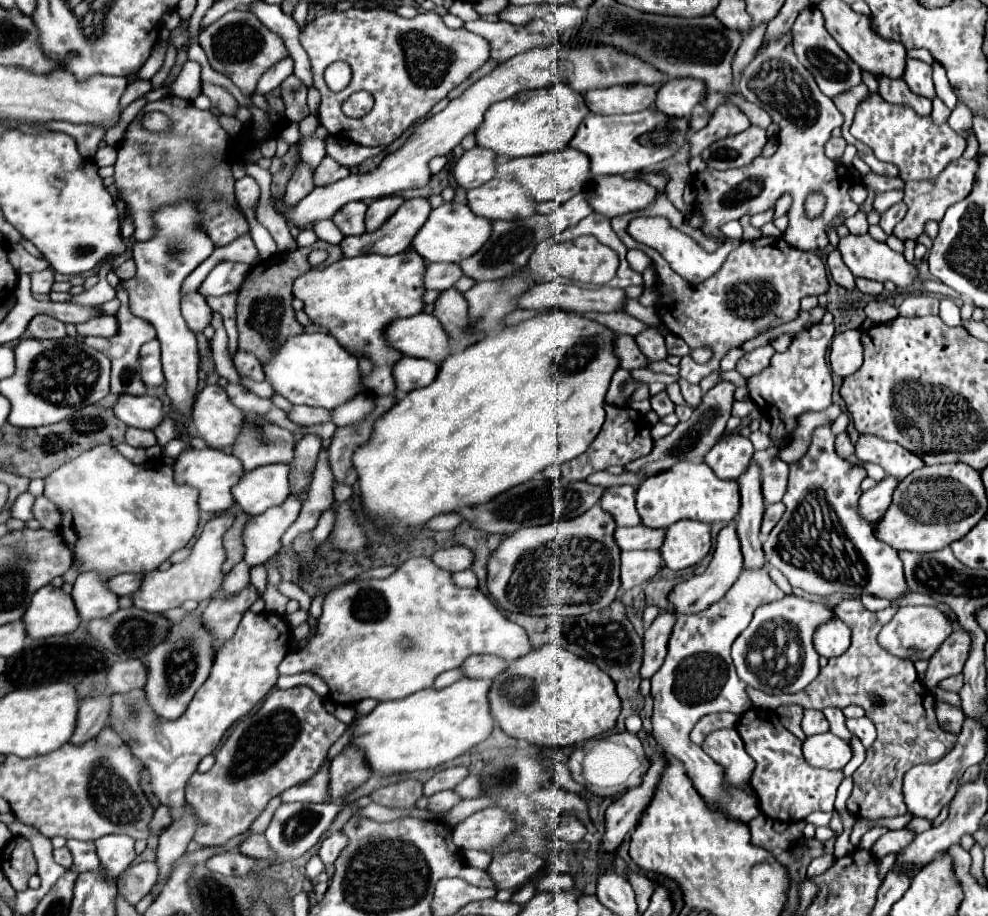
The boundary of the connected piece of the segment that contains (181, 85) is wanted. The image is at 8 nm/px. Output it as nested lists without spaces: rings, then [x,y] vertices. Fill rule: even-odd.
[[[186,61],[180,75],[176,81],[170,85],[170,91],[178,97],[184,97],[186,101],[194,101],[202,91],[200,91],[200,63],[196,61]]]

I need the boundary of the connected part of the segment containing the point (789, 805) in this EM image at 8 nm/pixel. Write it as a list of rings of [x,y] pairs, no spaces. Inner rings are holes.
[[[748,709],[740,717],[736,729],[746,745],[746,753],[756,761],[750,783],[756,791],[758,805],[766,817],[782,823],[796,823],[804,821],[814,811],[830,813],[834,809],[836,791],[844,777],[842,771],[810,767],[802,755],[802,741],[782,727],[774,711]]]

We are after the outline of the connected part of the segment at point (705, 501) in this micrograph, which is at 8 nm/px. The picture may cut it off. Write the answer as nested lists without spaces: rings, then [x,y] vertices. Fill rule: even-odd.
[[[680,461],[668,471],[646,477],[638,485],[636,509],[642,519],[642,525],[654,529],[666,529],[668,525],[680,519],[694,519],[702,523],[716,523],[716,521],[728,523],[738,515],[740,493],[734,481],[718,479],[706,463]]]

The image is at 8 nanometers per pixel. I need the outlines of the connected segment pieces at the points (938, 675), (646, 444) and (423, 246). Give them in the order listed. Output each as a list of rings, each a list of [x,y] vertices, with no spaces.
[[[954,627],[954,633],[950,633],[950,637],[930,659],[928,671],[922,679],[926,689],[934,691],[938,681],[950,675],[958,675],[966,663],[966,653],[970,653],[970,633],[966,633],[966,629]]]
[[[606,405],[606,421],[602,431],[596,435],[592,445],[580,457],[566,461],[562,465],[562,478],[568,482],[586,481],[588,475],[596,471],[606,471],[610,465],[628,465],[630,461],[644,457],[652,451],[652,437],[650,437],[650,421],[646,415],[630,409],[630,407],[614,407]]]
[[[450,201],[450,203],[444,203],[440,207],[432,209],[428,221],[414,237],[412,247],[416,249],[418,255],[422,255],[430,263],[460,263],[466,257],[472,257],[474,253],[478,253],[478,249],[482,249],[482,245],[486,245],[486,241],[490,239],[490,233],[492,233],[490,225],[492,225],[492,221],[474,215],[468,205]]]

